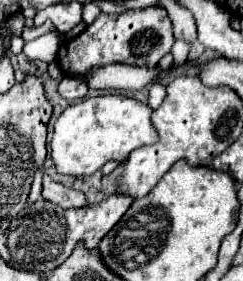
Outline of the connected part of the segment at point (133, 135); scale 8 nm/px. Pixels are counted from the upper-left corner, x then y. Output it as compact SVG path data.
M120 94L92 96L70 104L56 120L54 138L50 142L56 170L68 176L88 176L100 170L108 160L116 160L118 164L126 162L134 148L158 140L152 112L148 104Z

